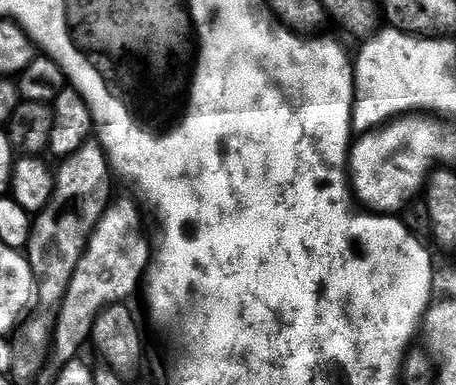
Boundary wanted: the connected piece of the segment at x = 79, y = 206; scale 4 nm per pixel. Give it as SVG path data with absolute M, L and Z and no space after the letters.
M98 141L85 143L58 165L55 170L55 197L34 219L31 239L25 251L32 266L38 297L50 298L53 304L62 302L63 293L69 288L69 280L73 280L73 272L87 250L87 242L95 231L95 225L113 201L113 171L107 153Z

